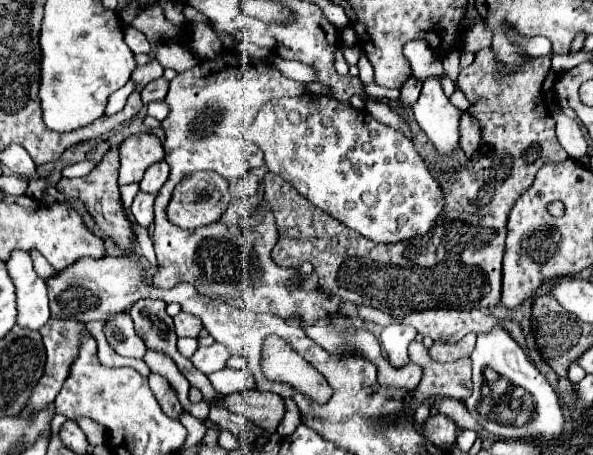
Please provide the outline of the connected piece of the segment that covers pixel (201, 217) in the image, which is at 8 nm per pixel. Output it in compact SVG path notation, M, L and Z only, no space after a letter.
M204 170L204 172L194 172L194 174L186 176L174 188L174 194L172 194L172 200L170 200L168 208L166 208L166 214L168 214L168 220L174 226L180 226L180 228L186 228L186 230L194 230L194 228L218 222L220 216L224 214L224 210L228 208L228 202L230 202L228 182L220 174Z

